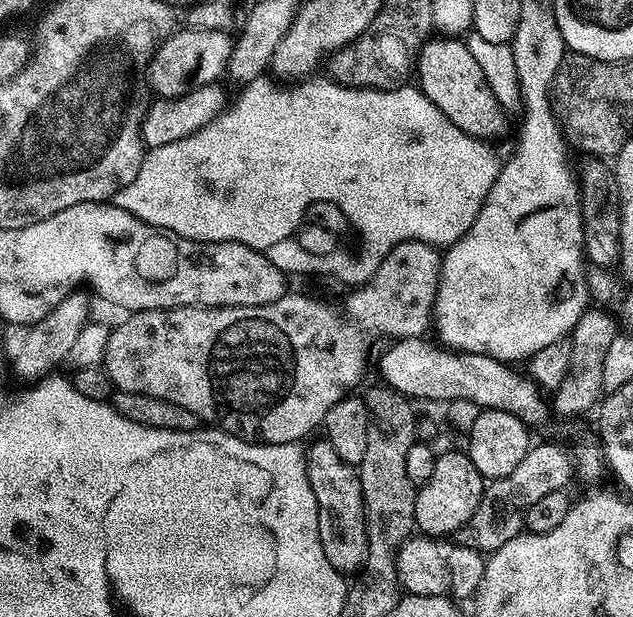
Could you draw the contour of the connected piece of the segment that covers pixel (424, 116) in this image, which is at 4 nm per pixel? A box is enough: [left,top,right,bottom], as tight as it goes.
[112,75,500,257]

